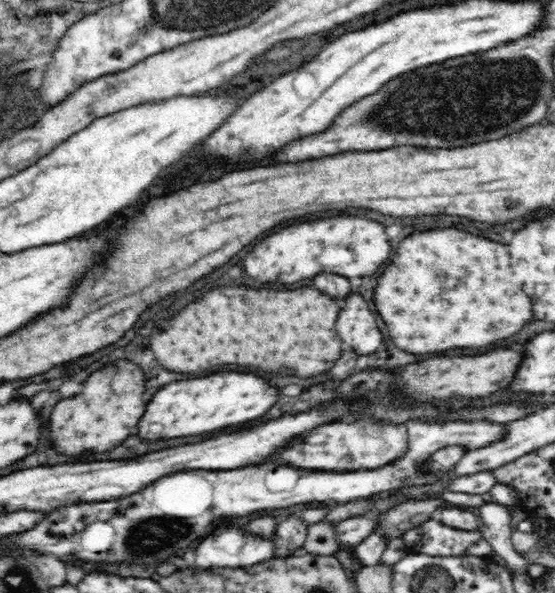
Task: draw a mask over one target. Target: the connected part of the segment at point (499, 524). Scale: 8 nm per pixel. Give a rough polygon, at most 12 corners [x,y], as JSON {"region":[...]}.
{"region":[[499,503],[479,506],[478,531],[512,577],[529,561],[513,546],[512,516]]}

